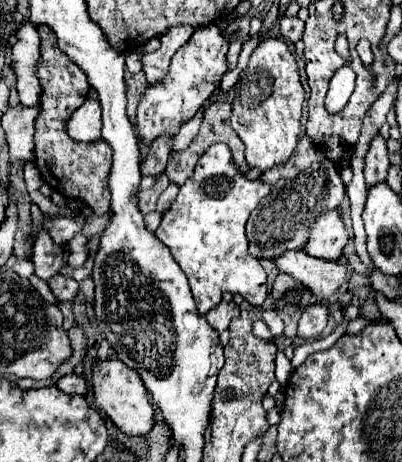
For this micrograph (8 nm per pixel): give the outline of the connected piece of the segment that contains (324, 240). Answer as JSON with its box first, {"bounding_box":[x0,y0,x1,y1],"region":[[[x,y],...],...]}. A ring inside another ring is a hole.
{"bounding_box":[303,208,349,260],"region":[[[333,208],[325,212],[311,228],[309,240],[303,250],[317,258],[337,260],[343,254],[343,248],[347,242],[349,242],[349,230],[343,222],[341,210]]]}

